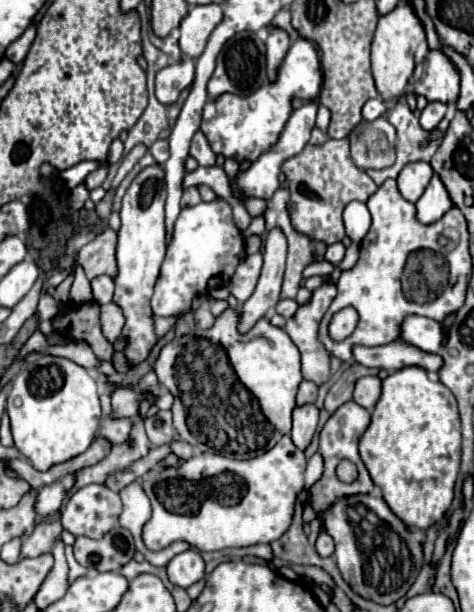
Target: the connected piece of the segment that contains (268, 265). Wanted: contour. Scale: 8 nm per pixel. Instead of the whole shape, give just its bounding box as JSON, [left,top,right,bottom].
[241,227,287,333]

